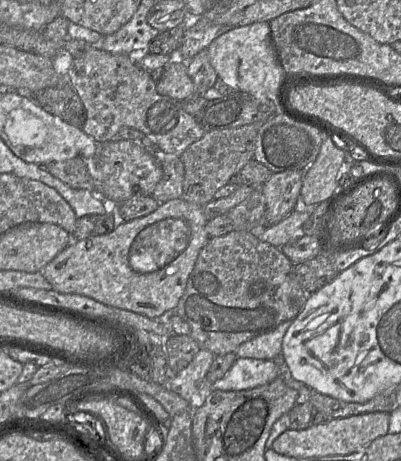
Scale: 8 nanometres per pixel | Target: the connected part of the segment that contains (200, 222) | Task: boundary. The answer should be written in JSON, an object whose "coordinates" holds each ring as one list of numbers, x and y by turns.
{"coordinates":[[183,198,169,200,144,217,120,221,108,234,73,240,43,268,42,273,55,291,84,295,100,303,155,319,167,310,176,309,199,252,210,239,206,232,207,222,203,206]]}

